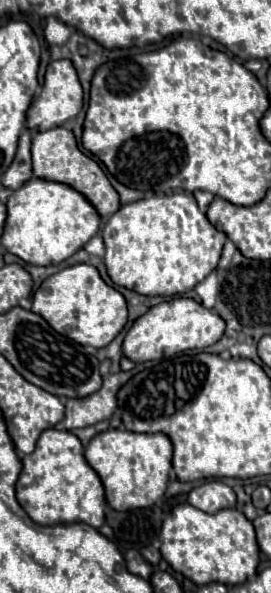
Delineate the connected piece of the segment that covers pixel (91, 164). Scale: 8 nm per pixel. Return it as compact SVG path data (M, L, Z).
M54 127L54 129L40 131L40 133L34 135L34 139L32 139L32 169L34 169L34 175L40 177L40 179L66 183L72 189L76 189L82 195L86 195L86 199L96 207L96 211L102 215L104 221L112 213L116 213L120 209L118 193L110 185L110 181L104 175L102 167L92 157L84 155L78 149L74 133L70 129L66 129L66 127Z

